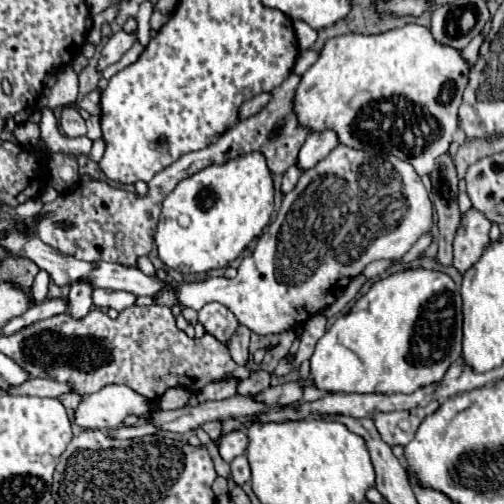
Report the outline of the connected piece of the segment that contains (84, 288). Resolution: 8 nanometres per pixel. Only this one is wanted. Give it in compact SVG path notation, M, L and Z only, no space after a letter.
M74 281L68 295L68 313L72 317L84 317L92 307L92 291L94 287L88 281Z

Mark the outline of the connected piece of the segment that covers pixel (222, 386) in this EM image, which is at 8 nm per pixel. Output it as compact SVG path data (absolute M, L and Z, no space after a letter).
M222 379L218 383L210 383L210 385L206 385L206 389L202 389L198 393L198 401L204 403L204 401L212 401L212 399L232 397L236 393L236 387L238 387L236 379Z

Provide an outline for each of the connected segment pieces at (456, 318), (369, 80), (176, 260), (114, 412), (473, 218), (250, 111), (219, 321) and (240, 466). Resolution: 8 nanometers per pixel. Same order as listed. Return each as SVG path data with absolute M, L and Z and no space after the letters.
M424 267L404 269L404 271L388 275L386 279L374 281L370 291L366 295L362 295L346 315L340 315L334 321L334 325L316 343L314 355L310 357L310 367L312 367L310 377L314 379L318 389L332 391L332 393L386 393L386 395L392 395L392 393L414 393L422 385L430 385L434 381L440 381L444 377L446 369L454 361L458 361L460 355L462 355L462 297L460 297L460 291L458 291L456 283L452 281L450 275L446 275L442 271L432 271L432 269L424 269Z
M408 23L404 27L398 29L390 29L386 33L378 33L378 35L358 35L358 33L350 33L350 35L340 35L330 39L324 49L320 51L320 59L302 75L302 83L296 91L296 113L302 125L306 125L310 131L322 131L322 129L334 129L340 137L340 143L344 145L354 145L354 149L366 149L368 153L394 153L406 161L410 161L416 169L418 175L430 175L430 169L434 169L434 161L438 155L446 153L454 133L460 129L458 125L458 107L462 103L462 93L468 85L468 73L470 73L470 63L462 57L462 53L450 45L438 43L428 27L422 25L414 25Z
M252 151L222 165L208 165L182 179L164 199L156 229L160 259L180 273L204 273L228 267L270 223L274 211L272 173L262 153Z
M106 385L82 399L76 409L76 423L84 429L114 429L128 415L150 419L152 413L154 403L144 395L126 385Z
M470 209L462 215L460 227L454 237L454 267L460 269L462 273L478 261L482 255L482 249L486 249L490 237L490 227L492 223L484 217L482 211Z
M260 93L260 95L252 97L250 101L246 101L246 103L242 105L242 109L240 109L240 119L248 119L248 117L256 115L270 99L272 99L272 93Z
M206 303L200 309L198 317L200 317L200 323L204 325L204 329L210 335L218 337L218 341L222 341L222 343L228 343L232 333L238 327L236 317L224 305L218 305L218 303Z
M238 455L232 463L230 463L230 471L232 471L232 479L236 485L242 485L246 481L250 481L250 465L246 461L244 455Z

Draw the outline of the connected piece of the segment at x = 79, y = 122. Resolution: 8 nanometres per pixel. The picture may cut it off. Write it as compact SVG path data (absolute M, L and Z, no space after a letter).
M62 107L62 117L60 117L60 127L68 137L80 137L86 135L86 123L80 117L76 107Z

